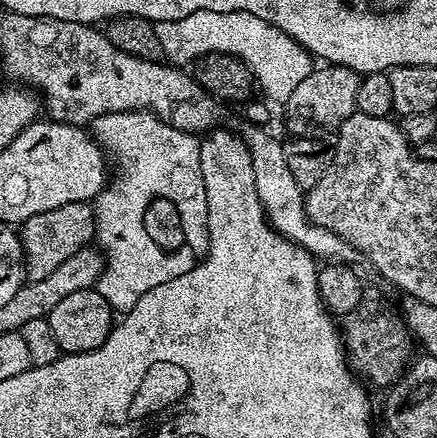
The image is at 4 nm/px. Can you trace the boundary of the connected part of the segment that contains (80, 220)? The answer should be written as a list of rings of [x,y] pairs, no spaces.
[[[87,202],[62,204],[62,208],[50,208],[50,212],[38,212],[22,223],[18,230],[20,247],[24,250],[24,272],[31,280],[50,276],[54,268],[70,260],[74,252],[85,249],[96,237],[96,212]]]

